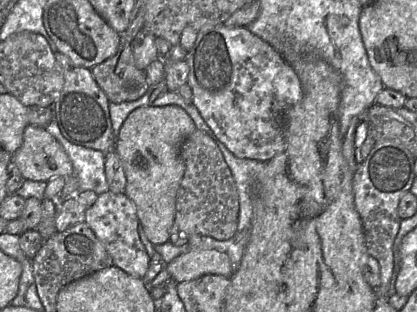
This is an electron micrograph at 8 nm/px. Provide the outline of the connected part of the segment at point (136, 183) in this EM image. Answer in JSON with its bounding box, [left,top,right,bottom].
[115,104,195,245]

